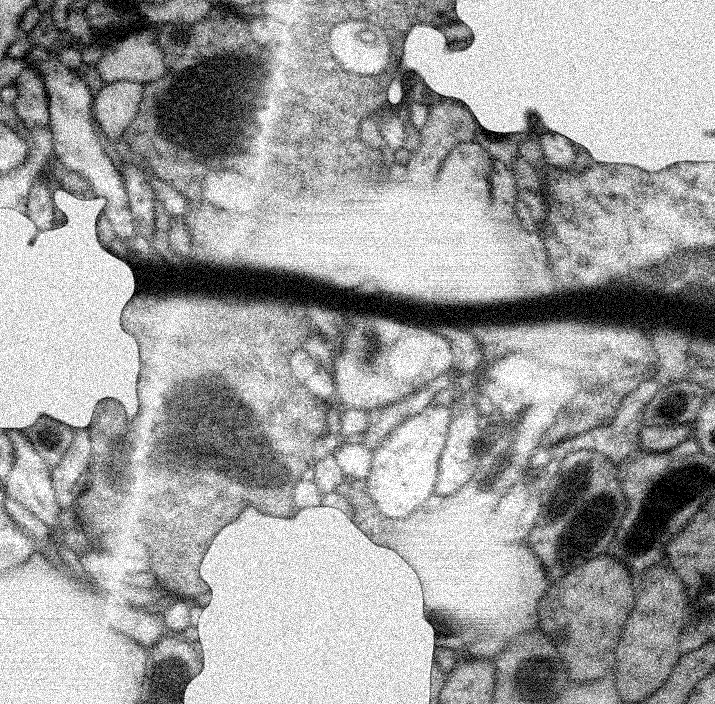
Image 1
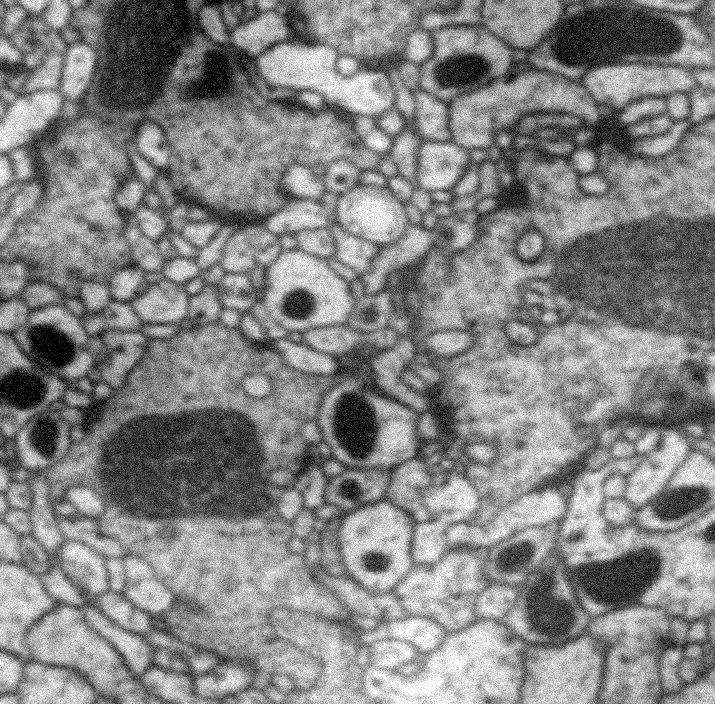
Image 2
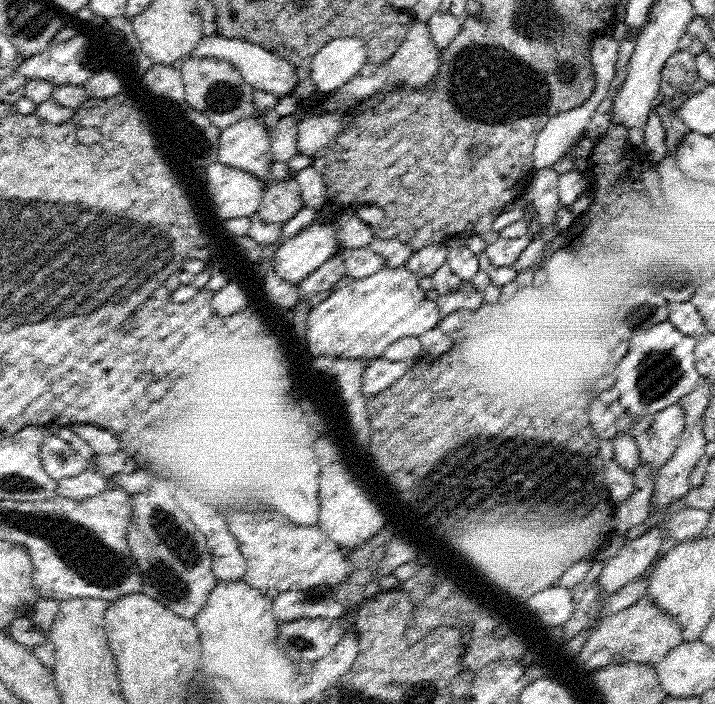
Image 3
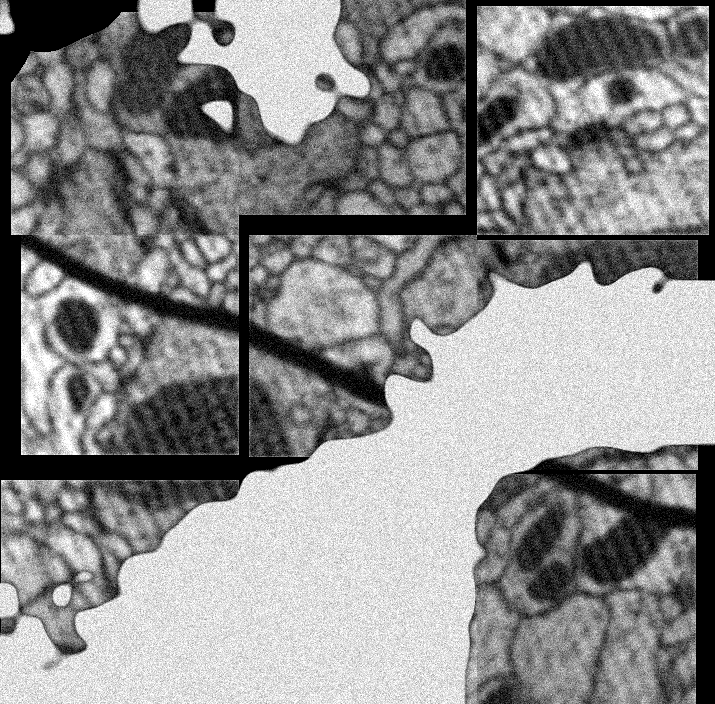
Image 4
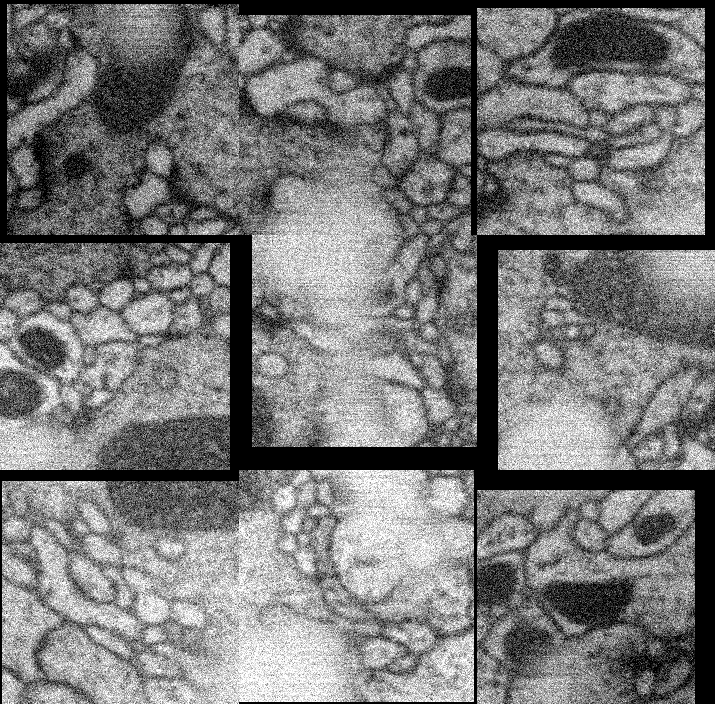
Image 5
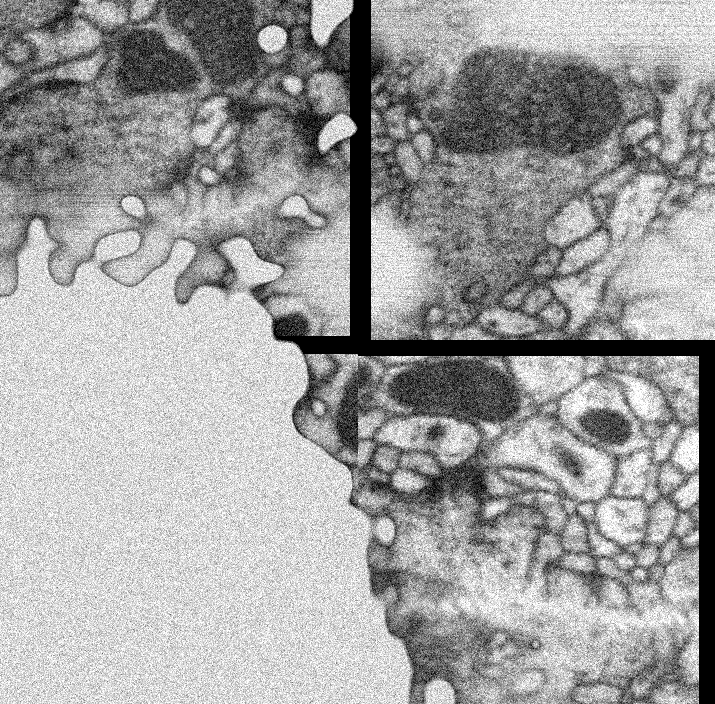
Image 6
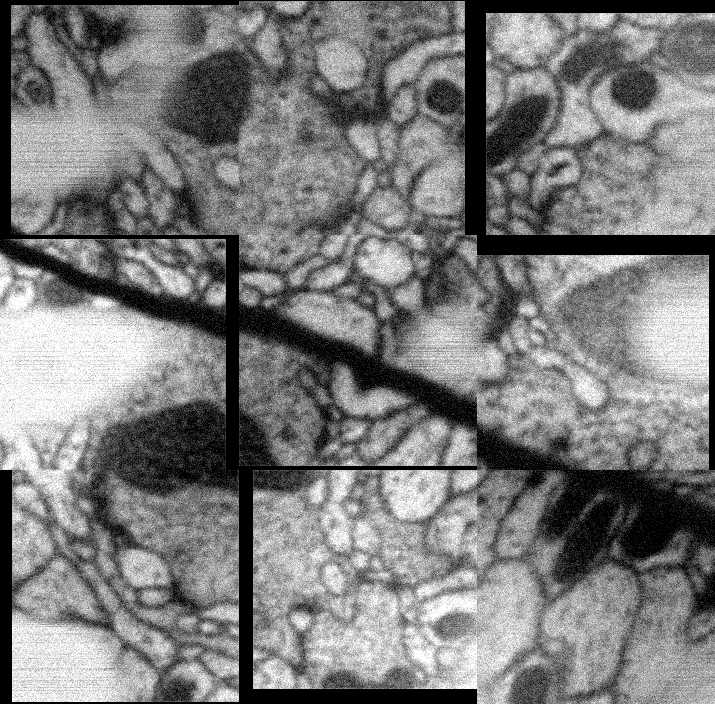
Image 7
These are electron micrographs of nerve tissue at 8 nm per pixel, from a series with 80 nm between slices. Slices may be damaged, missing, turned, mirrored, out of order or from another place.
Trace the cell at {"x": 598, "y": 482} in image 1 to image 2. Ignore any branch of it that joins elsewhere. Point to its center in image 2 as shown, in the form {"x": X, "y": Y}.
{"x": 548, "y": 613}

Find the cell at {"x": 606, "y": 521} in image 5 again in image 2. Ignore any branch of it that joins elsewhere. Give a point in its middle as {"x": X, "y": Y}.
{"x": 648, "y": 481}

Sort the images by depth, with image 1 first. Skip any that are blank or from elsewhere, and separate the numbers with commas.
1, 7, 3, 4, 6, 2, 5

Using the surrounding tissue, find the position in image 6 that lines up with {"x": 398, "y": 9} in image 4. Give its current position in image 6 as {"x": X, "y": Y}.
{"x": 655, "y": 376}

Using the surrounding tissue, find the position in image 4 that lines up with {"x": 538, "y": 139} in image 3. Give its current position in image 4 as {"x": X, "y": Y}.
{"x": 175, "y": 159}

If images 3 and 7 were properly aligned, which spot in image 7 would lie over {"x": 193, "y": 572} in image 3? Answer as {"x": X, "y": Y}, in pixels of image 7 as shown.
{"x": 547, "y": 556}

